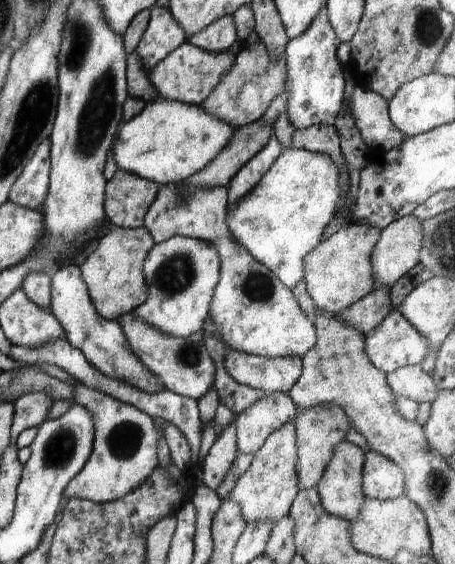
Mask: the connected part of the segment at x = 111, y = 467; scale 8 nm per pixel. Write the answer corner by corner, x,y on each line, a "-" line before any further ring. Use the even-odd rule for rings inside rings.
51,363
26,366
37,366
47,376
73,385
73,404
85,407
93,415
93,426
98,426
98,442
93,442
94,458
89,458
90,466
86,466
86,470
82,470
82,474
74,478
74,482
69,482
70,490
65,490
64,498
75,497
96,503
113,502
133,493
149,481
159,466
158,441
161,438
150,415
138,407
114,399
112,395
86,387
68,372

